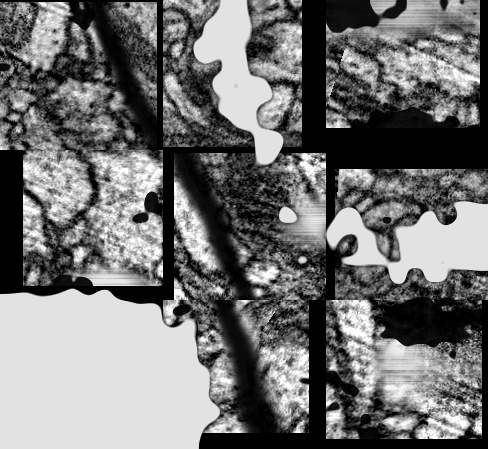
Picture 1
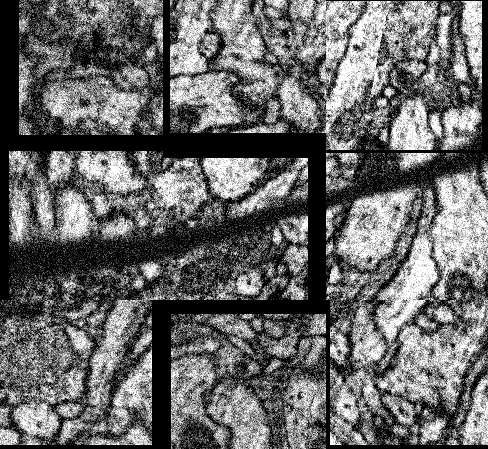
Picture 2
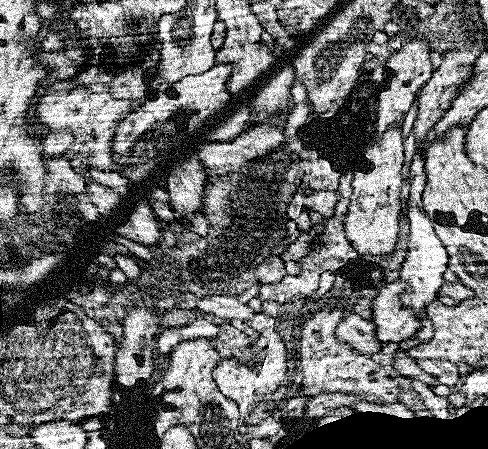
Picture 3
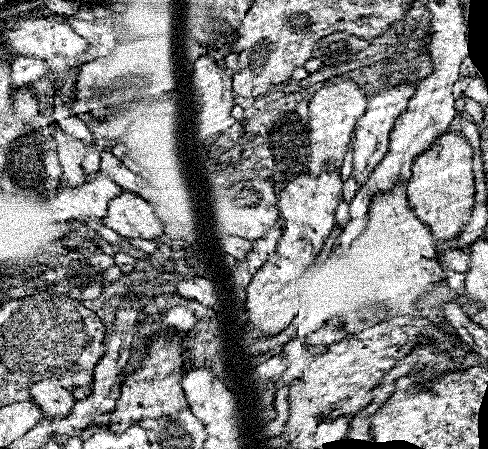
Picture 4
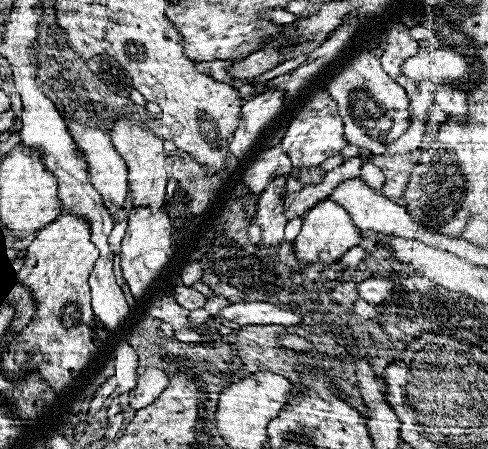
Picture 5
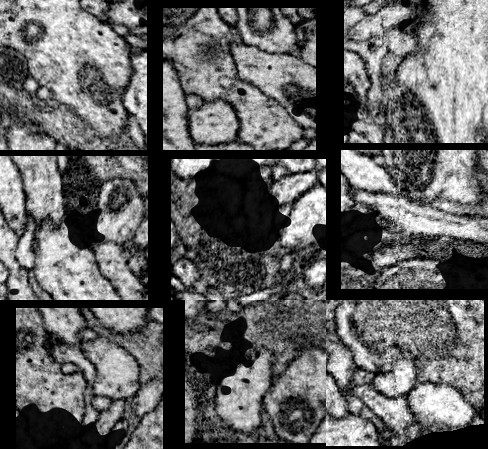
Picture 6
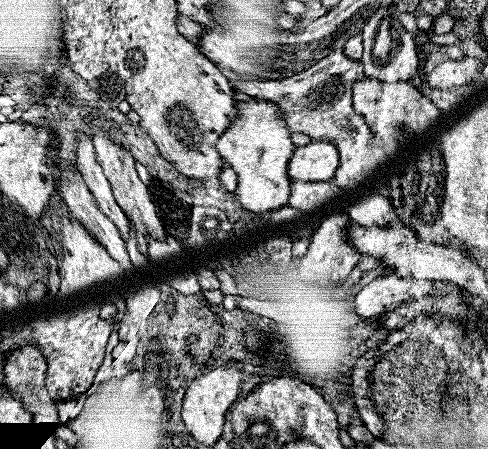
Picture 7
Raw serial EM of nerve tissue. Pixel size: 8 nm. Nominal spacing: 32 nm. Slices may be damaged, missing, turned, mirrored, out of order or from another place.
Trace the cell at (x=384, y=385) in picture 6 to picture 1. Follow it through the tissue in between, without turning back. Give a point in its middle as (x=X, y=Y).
(x=441, y=429)

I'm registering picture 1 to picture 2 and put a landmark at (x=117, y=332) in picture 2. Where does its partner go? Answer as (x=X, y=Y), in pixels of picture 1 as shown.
(x=358, y=344)

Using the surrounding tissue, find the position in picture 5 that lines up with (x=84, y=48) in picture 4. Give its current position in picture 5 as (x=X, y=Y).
(x=403, y=71)

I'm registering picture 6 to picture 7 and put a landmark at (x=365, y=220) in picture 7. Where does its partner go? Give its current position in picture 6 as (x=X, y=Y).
(x=358, y=181)

